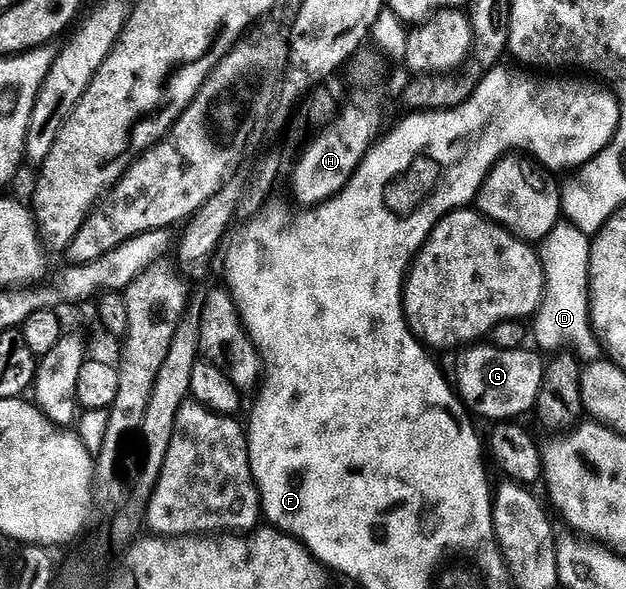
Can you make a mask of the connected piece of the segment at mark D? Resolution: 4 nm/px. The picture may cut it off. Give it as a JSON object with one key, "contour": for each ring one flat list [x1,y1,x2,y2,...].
{"contour":[[562,220,539,243,538,253,544,270,544,299,534,316,536,327,533,325,530,330,534,342,536,338,535,345,541,351,551,352,573,348,585,363,597,361,602,354,602,343,592,325,591,237]]}

